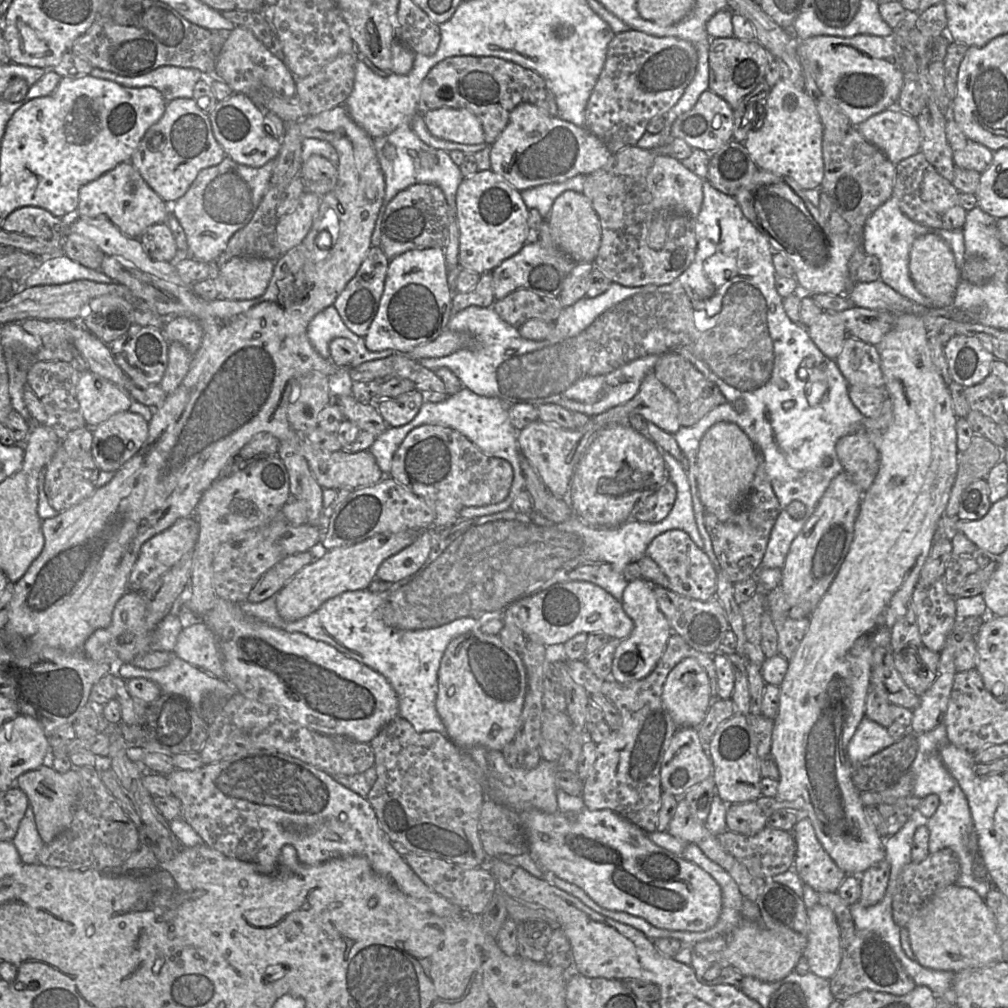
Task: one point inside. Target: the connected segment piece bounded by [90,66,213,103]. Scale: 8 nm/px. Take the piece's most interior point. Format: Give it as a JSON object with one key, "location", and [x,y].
{"location":[173,82]}

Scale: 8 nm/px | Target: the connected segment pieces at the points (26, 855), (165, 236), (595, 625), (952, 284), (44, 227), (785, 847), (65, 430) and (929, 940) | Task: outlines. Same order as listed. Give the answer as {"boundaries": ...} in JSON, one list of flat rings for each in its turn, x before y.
{"boundaries":[[[28,806,12,840,23,864,39,863,39,854,44,845,35,824,33,810]],[[164,222,145,229,139,241,154,261,171,262,178,251,173,234]],[[585,581,556,583,534,596,516,601,504,611,501,620,504,626,516,626,525,634,528,640,542,643,545,646,563,645,579,633,598,631,608,634,612,639,623,640,634,629,633,620,625,613,619,600,600,586]],[[929,232,918,236,912,243,909,255,909,274,916,289,931,300,934,307,943,308,953,303,961,280,960,269,948,244,937,234]],[[22,207,14,210,4,220,1,229,25,234,62,247,69,234,69,225,78,217,77,211,58,218,39,207]],[[766,826,755,835,743,835,726,830,716,835,716,837,724,850,756,877,770,879,772,876,785,872,793,866,796,846,791,831]],[[40,360,34,361,28,371,27,385,42,402,47,414,45,425,54,431,60,441,73,430,86,425,77,400,77,384,82,373,71,362]],[[953,884,936,892,915,911,906,927,914,960,925,968,956,973,1003,960,1002,941,994,916,971,888]]]}

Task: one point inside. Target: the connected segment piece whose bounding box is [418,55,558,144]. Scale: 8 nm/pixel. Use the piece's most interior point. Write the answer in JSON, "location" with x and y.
{"location":[489,87]}

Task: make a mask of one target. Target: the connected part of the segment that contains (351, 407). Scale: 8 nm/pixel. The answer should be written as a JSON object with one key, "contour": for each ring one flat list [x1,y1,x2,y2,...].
{"contour":[[352,395,333,396,330,405,338,406,345,420,356,424,361,431,380,434,389,428,375,404,358,402]]}

